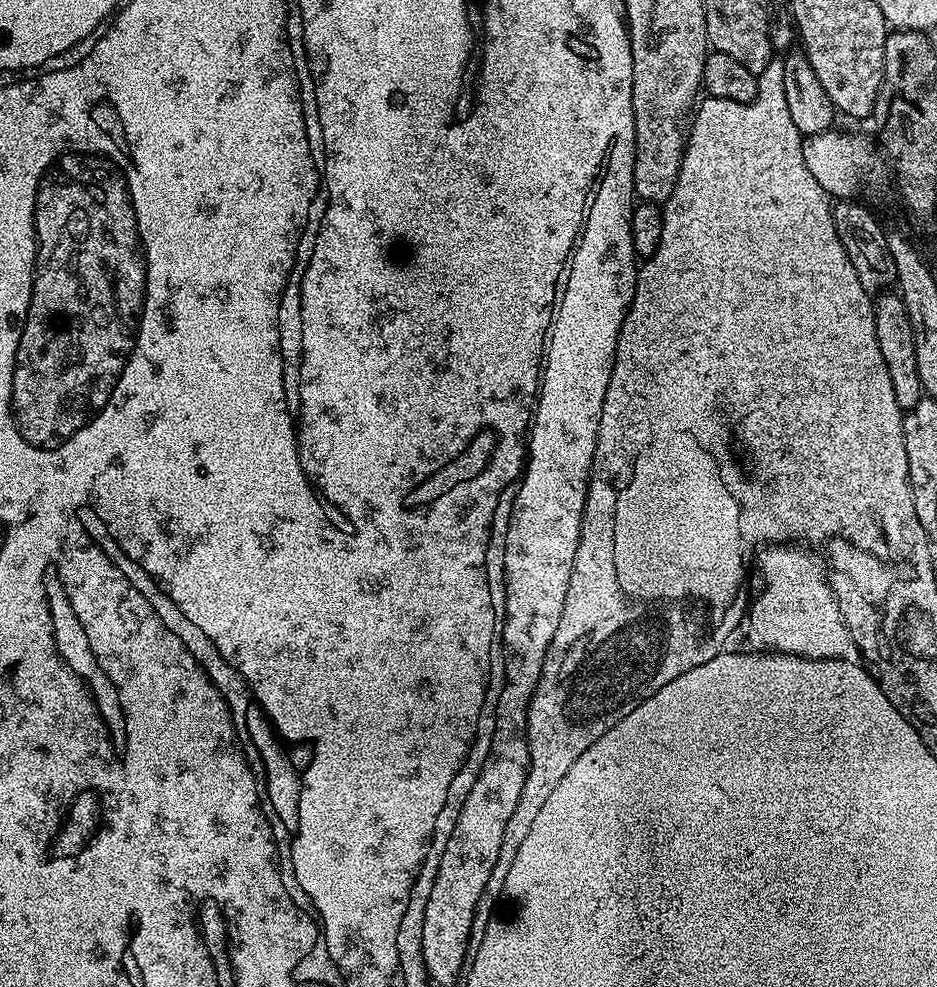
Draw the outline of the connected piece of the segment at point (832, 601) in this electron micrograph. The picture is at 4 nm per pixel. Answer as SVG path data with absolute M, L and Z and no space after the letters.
M795 543L769 544L759 549L754 568L760 571L760 593L747 605L742 617L742 632L749 649L766 652L785 652L807 660L856 660L858 653L852 632L840 613L840 601L832 592L829 573L825 565L811 556L804 546L795 548Z

